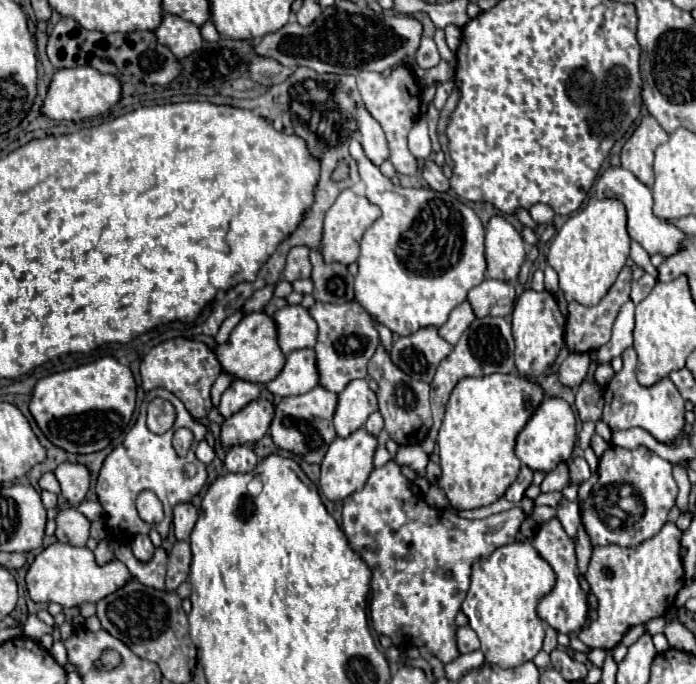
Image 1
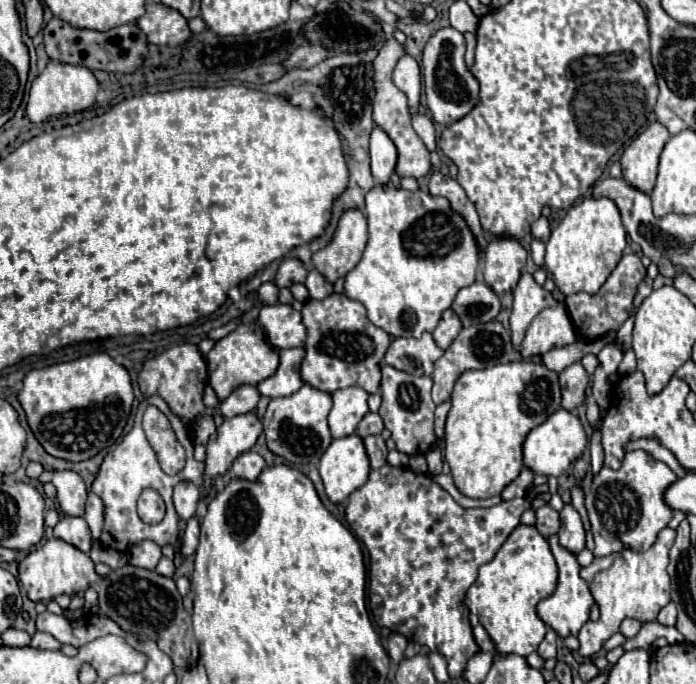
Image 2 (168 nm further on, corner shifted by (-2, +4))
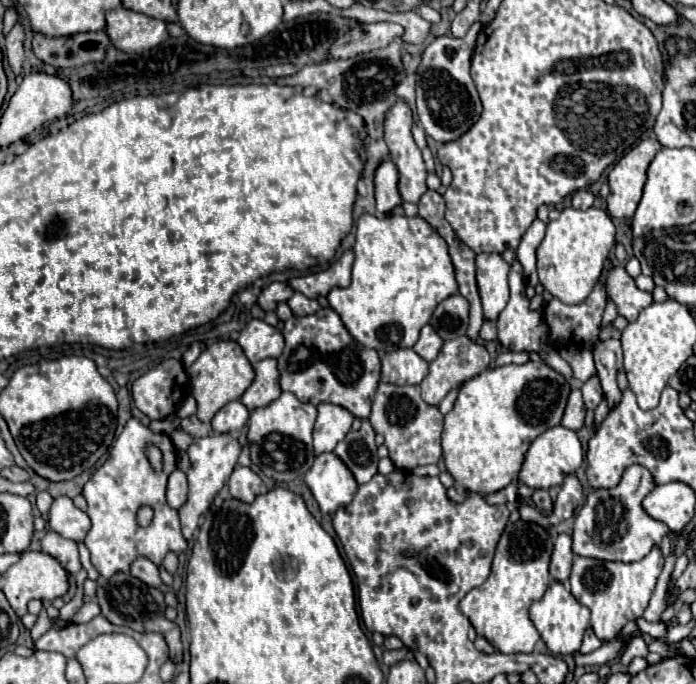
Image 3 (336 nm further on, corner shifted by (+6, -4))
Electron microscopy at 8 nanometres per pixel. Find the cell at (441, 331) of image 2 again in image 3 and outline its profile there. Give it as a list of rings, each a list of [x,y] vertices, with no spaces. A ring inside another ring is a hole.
[[[426,324],[426,326],[420,330],[420,338],[418,338],[418,342],[412,346],[412,350],[418,352],[418,356],[422,356],[426,362],[432,362],[432,360],[438,356],[442,344],[444,344],[444,340],[434,332],[434,328],[432,328],[430,324]]]

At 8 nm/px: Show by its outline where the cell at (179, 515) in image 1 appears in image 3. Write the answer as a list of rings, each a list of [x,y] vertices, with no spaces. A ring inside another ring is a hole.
[[[176,468],[176,470],[168,476],[168,494],[166,494],[168,504],[178,510],[178,508],[186,502],[186,494],[188,494],[186,474]]]

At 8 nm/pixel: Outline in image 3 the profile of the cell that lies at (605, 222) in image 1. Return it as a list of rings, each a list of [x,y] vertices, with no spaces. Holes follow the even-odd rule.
[[[566,206],[556,220],[548,222],[546,236],[536,250],[540,284],[564,304],[580,304],[586,300],[602,272],[608,252],[616,244],[614,234],[616,228],[604,210],[576,210],[572,206]]]

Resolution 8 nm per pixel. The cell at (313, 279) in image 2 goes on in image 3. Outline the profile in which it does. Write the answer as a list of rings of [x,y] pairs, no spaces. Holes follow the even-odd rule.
[[[300,292],[292,294],[292,298],[288,300],[288,306],[292,308],[294,316],[310,316],[310,314],[314,314],[314,312],[320,310],[320,306],[318,306],[316,300],[310,300],[304,294],[300,294]]]

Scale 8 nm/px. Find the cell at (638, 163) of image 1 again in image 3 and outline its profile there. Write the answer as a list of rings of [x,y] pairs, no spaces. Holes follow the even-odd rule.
[[[646,138],[610,170],[608,176],[610,194],[606,198],[606,204],[608,204],[608,214],[612,218],[634,216],[636,206],[642,198],[642,188],[646,184],[648,164],[660,148],[662,146],[656,138]]]

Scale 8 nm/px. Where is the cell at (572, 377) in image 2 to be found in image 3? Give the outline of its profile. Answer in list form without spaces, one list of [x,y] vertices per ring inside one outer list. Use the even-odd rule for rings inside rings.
[[[572,390],[564,418],[562,418],[562,426],[578,432],[584,426],[584,416],[586,416],[586,408],[582,402],[582,394],[580,394],[580,390]]]

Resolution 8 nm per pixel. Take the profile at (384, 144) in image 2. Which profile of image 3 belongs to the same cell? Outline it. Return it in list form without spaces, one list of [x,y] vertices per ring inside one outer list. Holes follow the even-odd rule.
[[[384,160],[374,178],[376,186],[376,208],[378,212],[390,216],[396,206],[402,204],[402,198],[398,196],[398,170],[390,160]]]

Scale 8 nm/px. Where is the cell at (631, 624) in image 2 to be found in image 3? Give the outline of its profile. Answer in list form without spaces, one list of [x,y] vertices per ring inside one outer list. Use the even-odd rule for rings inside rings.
[[[588,628],[583,636],[582,646],[579,649],[579,652],[582,654],[587,654],[593,652],[602,646],[604,642],[599,640],[594,634],[591,628]]]

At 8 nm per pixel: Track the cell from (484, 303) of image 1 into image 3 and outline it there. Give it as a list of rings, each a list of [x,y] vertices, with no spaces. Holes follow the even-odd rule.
[[[452,294],[436,306],[428,324],[438,332],[442,340],[464,336],[468,326],[468,300],[460,294]]]

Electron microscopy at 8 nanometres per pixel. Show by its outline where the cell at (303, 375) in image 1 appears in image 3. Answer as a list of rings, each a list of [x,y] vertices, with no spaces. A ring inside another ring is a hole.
[[[266,358],[256,362],[254,366],[254,382],[250,384],[250,388],[242,394],[240,402],[248,408],[264,408],[266,404],[274,402],[280,396],[280,384],[278,384],[278,368],[276,368],[276,360],[274,358]]]

